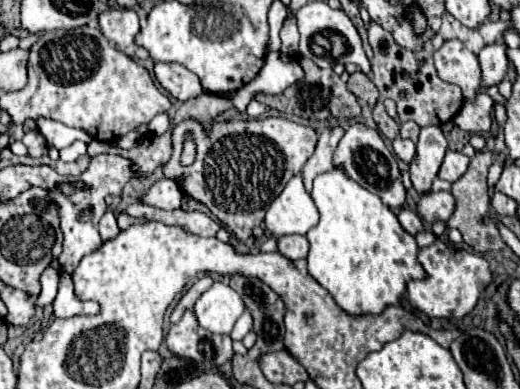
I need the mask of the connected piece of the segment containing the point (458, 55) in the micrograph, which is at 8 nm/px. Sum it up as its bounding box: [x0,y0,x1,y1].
[432,39,482,101]

